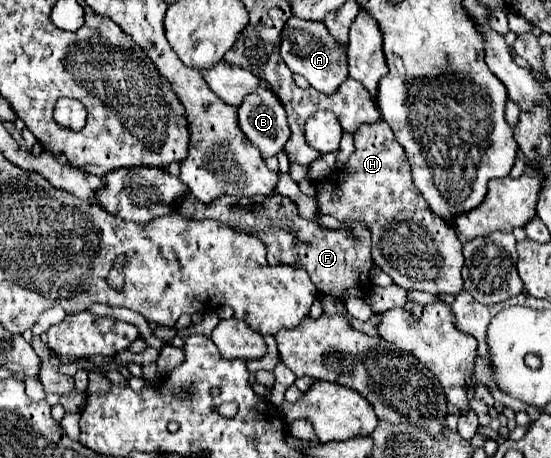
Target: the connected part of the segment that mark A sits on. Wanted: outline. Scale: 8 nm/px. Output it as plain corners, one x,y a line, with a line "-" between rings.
293,16
293,20
287,22
287,28
283,28
281,56
283,62
291,68
291,72
301,74
315,90
323,94
335,94
343,80
349,76
345,46
339,44
329,32
319,30
323,30
323,22
311,22

